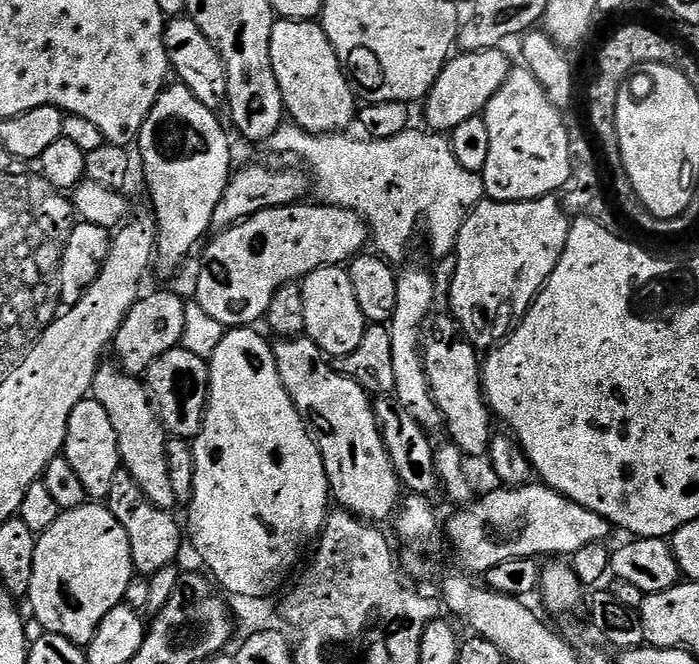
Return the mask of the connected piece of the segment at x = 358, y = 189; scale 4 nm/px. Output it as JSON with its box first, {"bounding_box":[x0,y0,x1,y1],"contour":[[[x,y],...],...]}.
{"bounding_box":[270,122,485,262],"contour":[[[285,122],[272,136],[270,147],[276,152],[289,152],[290,155],[305,160],[300,162],[306,165],[314,181],[314,192],[320,195],[317,197],[334,208],[348,208],[351,212],[358,213],[368,224],[371,243],[376,243],[375,251],[385,260],[397,262],[407,254],[420,224],[424,224],[428,231],[428,244],[432,247],[433,254],[451,257],[455,253],[466,218],[485,199],[484,177],[481,173],[466,170],[466,166],[454,158],[454,150],[447,135],[431,130],[423,131],[409,130],[385,140],[355,140],[348,136],[352,134],[317,134],[307,132],[297,124]]]}

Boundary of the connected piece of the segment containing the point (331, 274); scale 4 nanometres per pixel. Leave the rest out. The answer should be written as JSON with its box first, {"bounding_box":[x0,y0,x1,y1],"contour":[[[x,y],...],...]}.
{"bounding_box":[302,266,366,358],"contour":[[[329,266],[314,270],[304,277],[302,287],[306,302],[304,330],[307,339],[313,340],[329,358],[345,356],[358,350],[358,342],[362,342],[366,321],[358,306],[358,298],[354,294],[354,285],[350,282],[347,267]]]}

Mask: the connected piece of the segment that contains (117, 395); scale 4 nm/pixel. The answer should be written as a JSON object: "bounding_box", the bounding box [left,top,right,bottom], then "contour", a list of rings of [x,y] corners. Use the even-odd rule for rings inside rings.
{"bounding_box":[90,362,177,510],"contour":[[[104,362],[96,371],[90,396],[91,399],[100,403],[102,410],[106,410],[106,414],[110,417],[110,426],[114,426],[123,471],[129,472],[134,478],[134,482],[138,482],[138,486],[142,486],[142,494],[146,494],[146,498],[150,498],[150,502],[154,502],[154,506],[169,510],[175,509],[177,503],[174,498],[174,485],[170,483],[170,474],[168,473],[168,441],[170,437],[156,414],[156,405],[152,403],[152,397],[148,395],[147,383],[143,379],[125,374],[115,363]]]}

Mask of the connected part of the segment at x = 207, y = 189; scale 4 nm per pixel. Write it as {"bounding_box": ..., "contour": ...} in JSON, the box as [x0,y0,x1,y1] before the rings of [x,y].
{"bounding_box":[138,82,234,276],"contour":[[[172,82],[154,102],[140,131],[138,164],[144,167],[144,180],[152,195],[151,211],[156,222],[154,272],[160,276],[174,275],[180,263],[213,231],[214,210],[234,171],[232,148],[220,118],[202,106],[184,84]]]}

